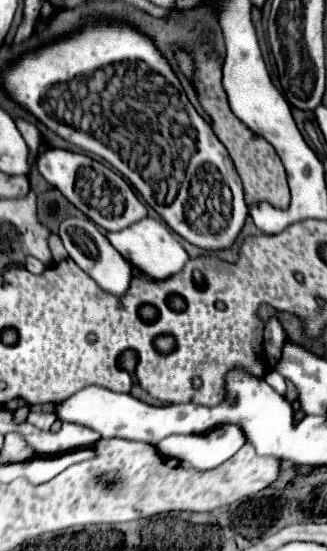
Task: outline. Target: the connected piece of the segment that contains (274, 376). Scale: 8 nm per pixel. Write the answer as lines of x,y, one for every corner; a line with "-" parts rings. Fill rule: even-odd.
270,370
264,379
279,394
284,395
286,393
286,380
278,371

